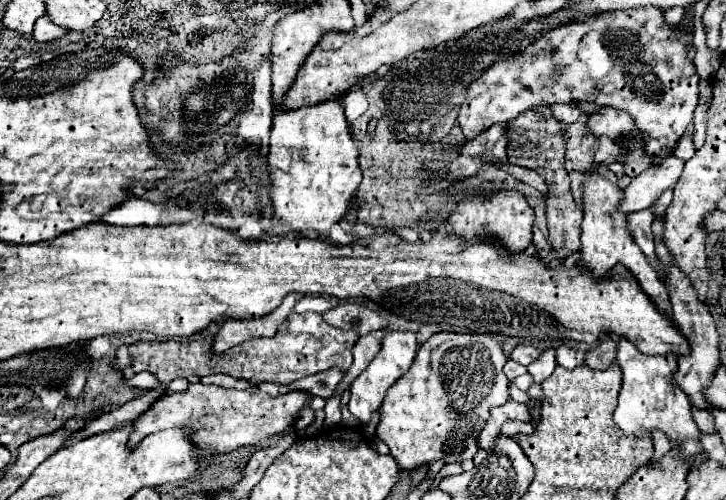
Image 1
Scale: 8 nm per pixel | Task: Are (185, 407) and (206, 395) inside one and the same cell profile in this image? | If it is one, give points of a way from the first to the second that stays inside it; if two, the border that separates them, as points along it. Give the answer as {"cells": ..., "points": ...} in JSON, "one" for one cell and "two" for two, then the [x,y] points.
{"cells":"one","points":[[195,403]]}

